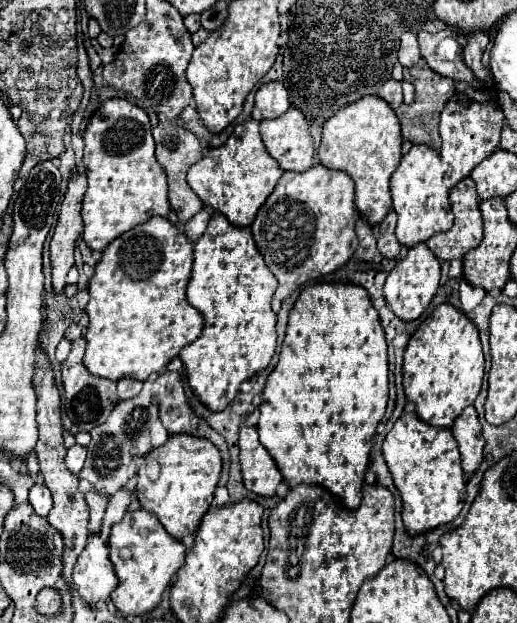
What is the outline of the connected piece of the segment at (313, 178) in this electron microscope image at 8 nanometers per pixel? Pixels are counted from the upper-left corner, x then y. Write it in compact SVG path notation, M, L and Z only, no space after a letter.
M323 164L305 172L283 172L251 224L255 244L279 280L277 300L285 300L309 280L335 272L351 258L357 246L353 214L353 180L349 174L329 170Z

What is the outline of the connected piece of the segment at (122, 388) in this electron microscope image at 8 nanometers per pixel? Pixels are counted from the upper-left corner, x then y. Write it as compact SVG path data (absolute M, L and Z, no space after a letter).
M119 380L117 382L117 394L119 394L119 398L121 400L129 400L129 398L133 398L133 396L137 396L139 392L141 392L141 382L139 380Z

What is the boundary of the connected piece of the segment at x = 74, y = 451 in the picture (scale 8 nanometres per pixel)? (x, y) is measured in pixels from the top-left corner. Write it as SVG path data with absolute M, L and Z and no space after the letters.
M75 444L67 450L67 456L65 456L65 466L71 470L71 474L79 474L81 468L83 468L83 462L85 462L85 448Z

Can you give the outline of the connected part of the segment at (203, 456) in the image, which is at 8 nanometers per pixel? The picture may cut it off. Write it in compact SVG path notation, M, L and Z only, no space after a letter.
M173 434L163 446L153 448L147 454L147 460L155 460L161 466L161 472L159 478L153 482L145 476L143 468L139 470L139 482L135 490L141 508L155 514L165 530L173 538L181 540L183 536L197 530L199 520L213 502L213 492L221 474L221 454L215 444L207 442L205 438L197 438L191 434Z

